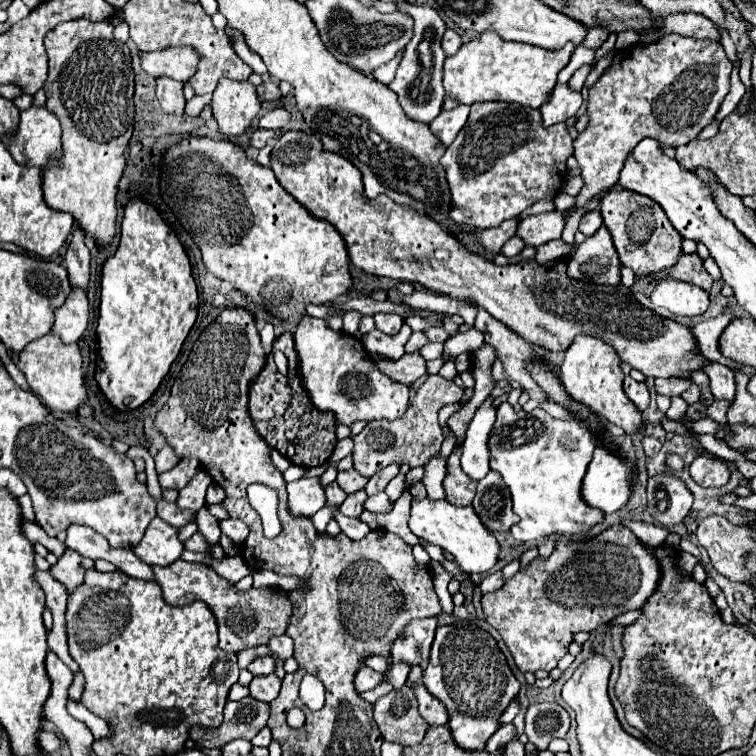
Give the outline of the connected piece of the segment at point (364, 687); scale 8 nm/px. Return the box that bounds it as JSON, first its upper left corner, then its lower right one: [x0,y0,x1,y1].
[354,666,384,694]

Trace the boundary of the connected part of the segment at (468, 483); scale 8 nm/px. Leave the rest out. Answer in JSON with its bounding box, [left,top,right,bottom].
[444,444,476,506]

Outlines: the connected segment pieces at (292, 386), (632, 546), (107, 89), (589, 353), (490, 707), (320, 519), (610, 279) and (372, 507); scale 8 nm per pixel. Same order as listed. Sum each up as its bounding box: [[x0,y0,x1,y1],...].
[[248,332,336,466],[482,524,660,672],[44,20,134,246],[560,336,644,436],[422,624,520,752],[312,506,340,532],[568,226,620,284],[364,492,394,512]]

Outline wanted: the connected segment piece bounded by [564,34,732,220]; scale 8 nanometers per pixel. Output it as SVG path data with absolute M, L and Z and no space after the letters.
M668 34L658 42L634 44L614 52L608 70L590 88L590 104L588 104L590 124L574 142L574 158L582 168L584 186L576 196L574 206L564 210L564 220L568 220L578 208L588 204L594 196L618 184L618 174L622 170L626 156L642 138L650 136L658 140L660 146L672 146L672 148L678 148L694 140L698 132L712 122L724 96L728 94L730 72L732 72L732 62L718 40L696 40L680 34Z

